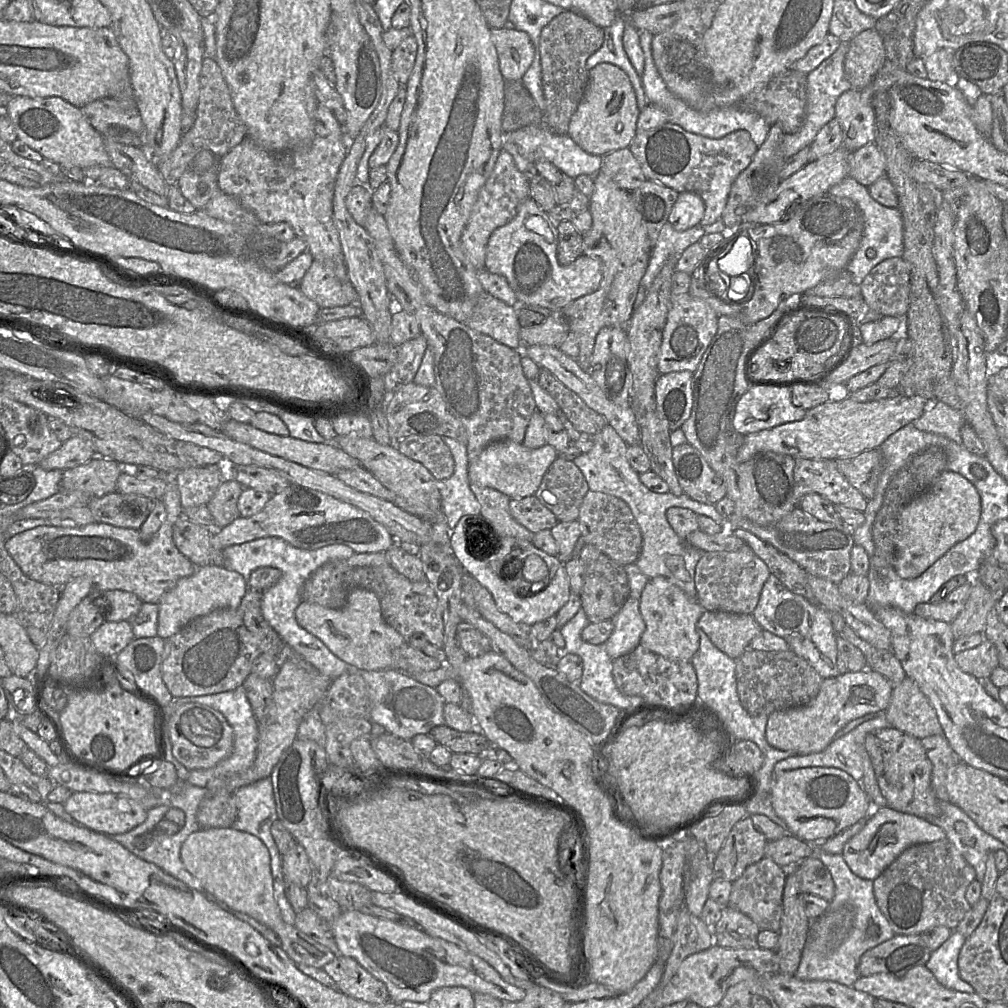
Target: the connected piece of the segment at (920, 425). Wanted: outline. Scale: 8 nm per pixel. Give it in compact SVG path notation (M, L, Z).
M935 401L935 404L929 402L924 414L912 423L921 431L945 436L956 443L963 442L961 431L966 423L965 413L944 402Z

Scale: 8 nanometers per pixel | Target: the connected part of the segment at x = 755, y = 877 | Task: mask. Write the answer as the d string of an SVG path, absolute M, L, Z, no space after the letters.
M764 856L747 867L743 874L733 882L727 905L747 915L759 929L778 933L783 912L783 890L786 878L784 869Z

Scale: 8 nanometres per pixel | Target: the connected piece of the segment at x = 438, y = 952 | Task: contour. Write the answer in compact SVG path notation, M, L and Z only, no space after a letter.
M343 910L332 923L341 955L354 958L384 982L393 1002L421 1007L435 990L447 986L466 987L472 993L489 994L502 1001L521 1001L526 996L526 990L505 981L481 957L422 930L358 910Z

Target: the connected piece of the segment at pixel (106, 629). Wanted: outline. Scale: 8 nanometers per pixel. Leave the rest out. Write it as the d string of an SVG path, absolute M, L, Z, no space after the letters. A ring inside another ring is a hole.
M105 621L90 637L100 658L117 665L115 657L134 639L130 621Z

